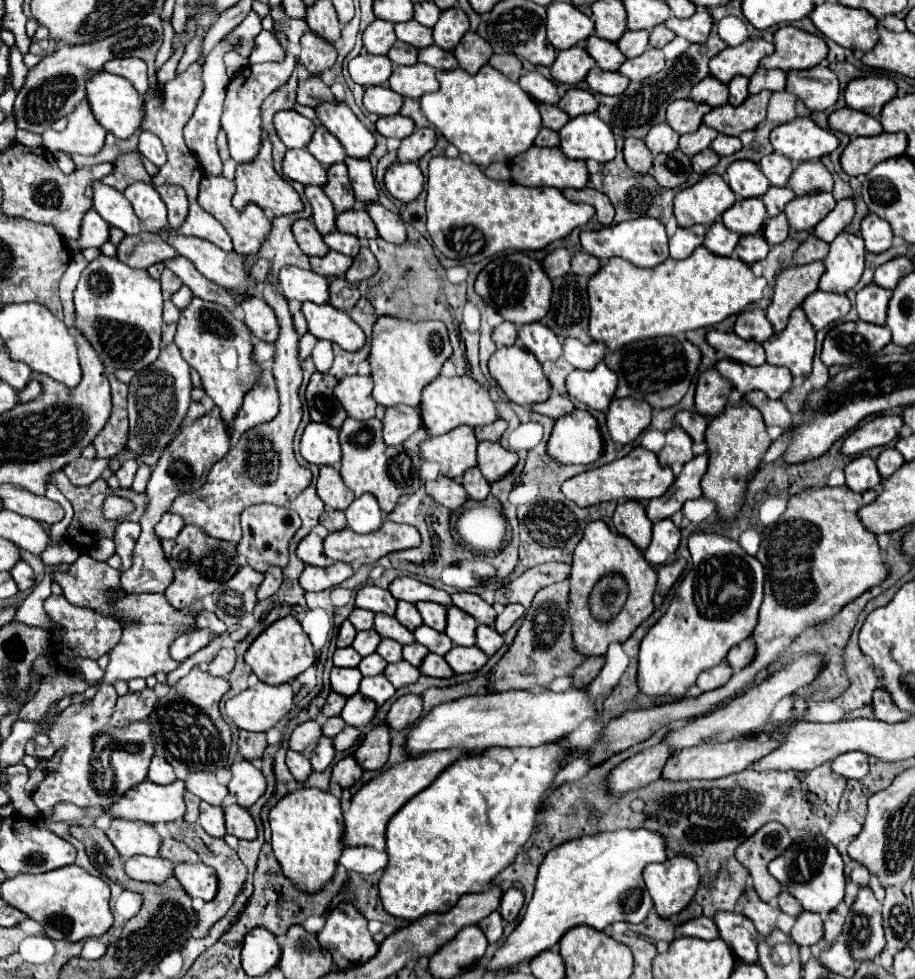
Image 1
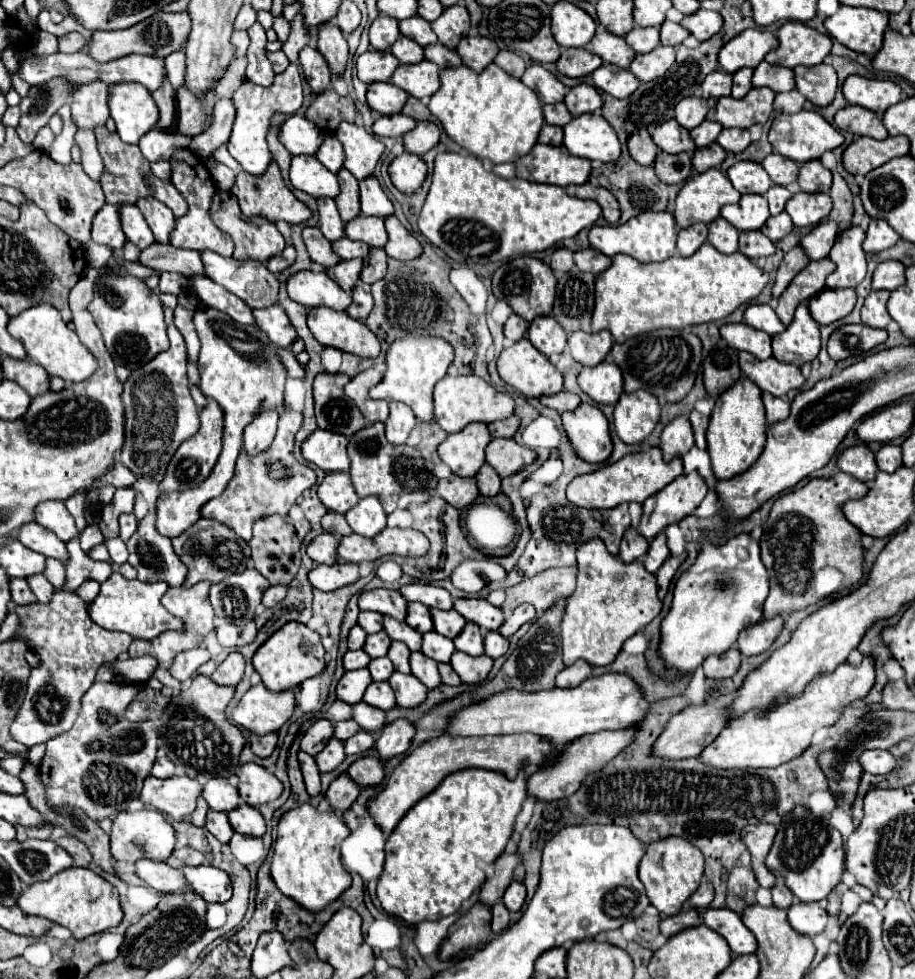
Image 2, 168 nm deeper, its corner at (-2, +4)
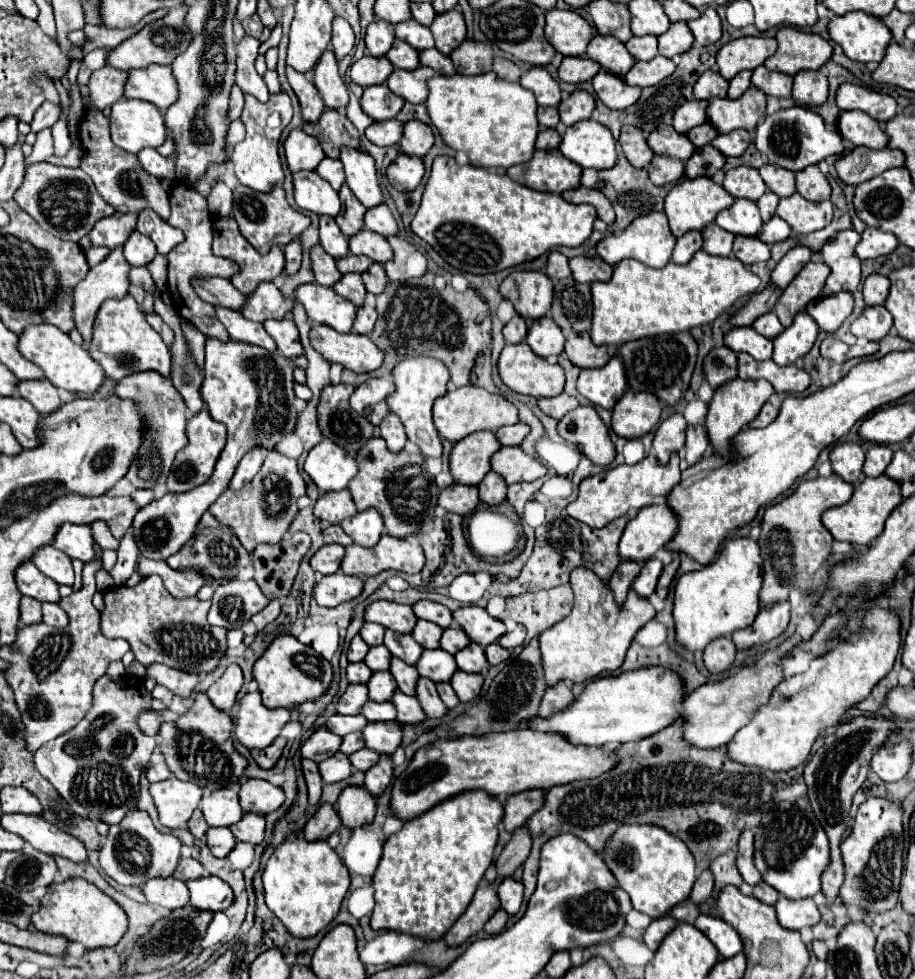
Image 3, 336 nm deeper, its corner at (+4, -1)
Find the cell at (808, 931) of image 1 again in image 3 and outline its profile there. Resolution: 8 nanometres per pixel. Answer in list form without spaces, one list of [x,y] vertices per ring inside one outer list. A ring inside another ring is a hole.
[[[780,897],[774,909],[776,909],[780,925],[786,929],[798,931],[802,927],[814,927],[820,921],[820,911],[812,899],[792,901],[792,899]]]

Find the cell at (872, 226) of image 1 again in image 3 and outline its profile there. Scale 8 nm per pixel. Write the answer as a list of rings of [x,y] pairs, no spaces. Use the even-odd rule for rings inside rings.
[[[866,227],[862,233],[860,243],[856,245],[858,259],[876,259],[882,255],[892,253],[898,247],[898,239],[892,233],[876,231],[874,227]]]

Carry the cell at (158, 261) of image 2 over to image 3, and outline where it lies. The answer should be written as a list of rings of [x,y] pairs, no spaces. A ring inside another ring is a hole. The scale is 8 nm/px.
[[[194,277],[192,287],[196,289],[198,297],[202,297],[210,305],[224,305],[236,311],[244,305],[244,295],[228,279]]]

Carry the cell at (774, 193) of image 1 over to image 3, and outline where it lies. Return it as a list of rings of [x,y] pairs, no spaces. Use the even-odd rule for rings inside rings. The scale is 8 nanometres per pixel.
[[[766,191],[760,199],[758,199],[758,207],[760,207],[760,213],[762,213],[762,221],[768,221],[774,217],[776,213],[776,205],[778,205],[780,197],[772,191]]]

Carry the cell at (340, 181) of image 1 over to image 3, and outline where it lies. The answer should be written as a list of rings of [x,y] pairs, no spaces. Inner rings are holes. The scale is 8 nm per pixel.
[[[342,185],[342,189],[340,189],[340,201],[342,201],[342,211],[338,213],[336,223],[338,223],[340,231],[346,237],[350,237],[362,229],[362,225],[364,225],[362,219],[364,219],[366,209],[364,209],[364,205],[360,205],[360,201],[356,201],[356,197],[352,197],[352,191],[346,185]]]

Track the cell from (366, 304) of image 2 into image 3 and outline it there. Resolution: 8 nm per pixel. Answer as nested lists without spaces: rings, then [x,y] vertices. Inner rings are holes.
[[[358,307],[358,313],[356,313],[356,321],[354,321],[354,333],[364,333],[368,335],[372,329],[374,329],[374,323],[376,323],[376,309],[374,307]]]

